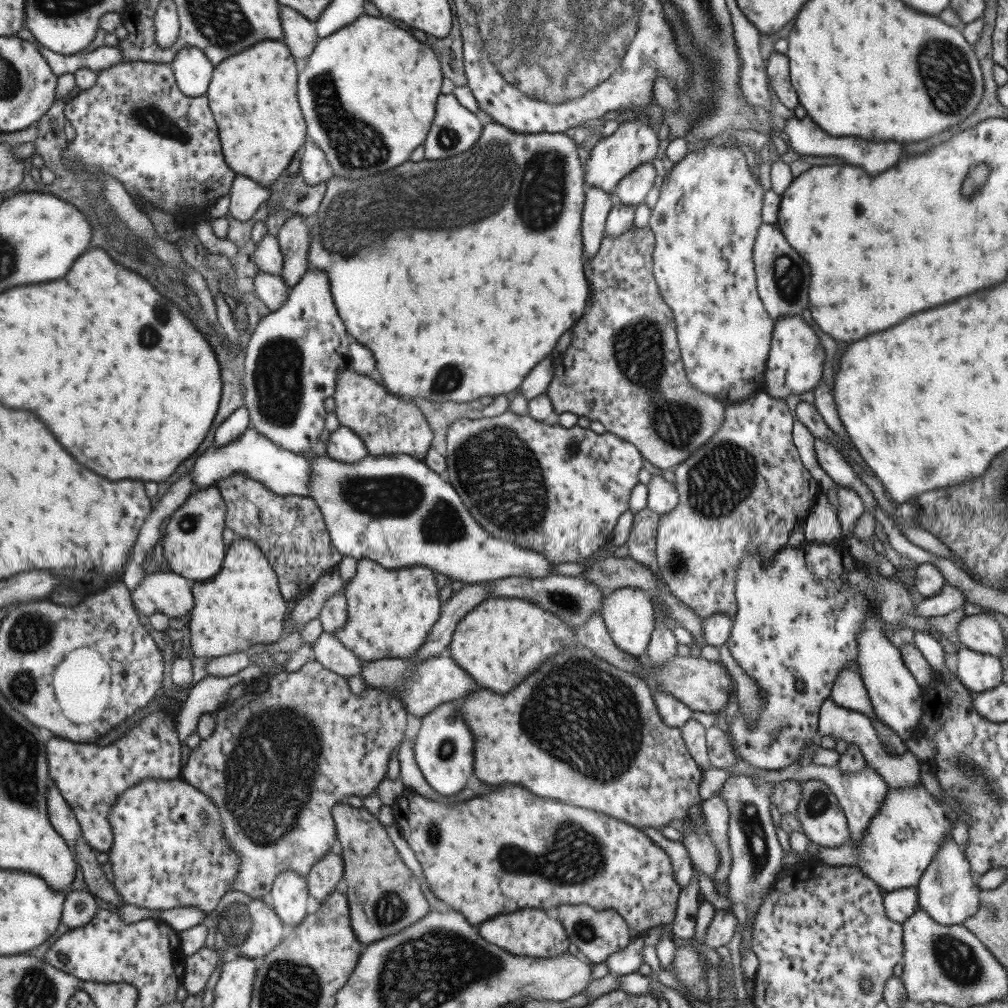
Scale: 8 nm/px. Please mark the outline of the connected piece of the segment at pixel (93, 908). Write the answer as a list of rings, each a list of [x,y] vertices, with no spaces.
[[[71,891],[63,903],[62,923],[68,930],[87,924],[99,910],[95,896],[84,891]]]

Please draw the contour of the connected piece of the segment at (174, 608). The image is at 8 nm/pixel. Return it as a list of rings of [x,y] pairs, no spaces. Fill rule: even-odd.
[[[169,570],[155,571],[145,574],[130,591],[130,600],[136,612],[144,615],[162,613],[169,618],[187,617],[193,607],[193,584],[194,581]]]

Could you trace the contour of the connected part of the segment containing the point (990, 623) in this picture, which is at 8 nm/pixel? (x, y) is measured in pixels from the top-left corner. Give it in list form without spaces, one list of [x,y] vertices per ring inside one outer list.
[[[990,613],[965,616],[956,626],[956,635],[961,646],[997,658],[1007,644]]]

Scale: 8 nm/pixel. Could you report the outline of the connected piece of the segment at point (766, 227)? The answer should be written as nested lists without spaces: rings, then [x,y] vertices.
[[[761,223],[752,246],[752,263],[756,278],[756,291],[765,312],[773,319],[801,314],[808,301],[808,264],[785,240],[780,228],[775,224]]]

